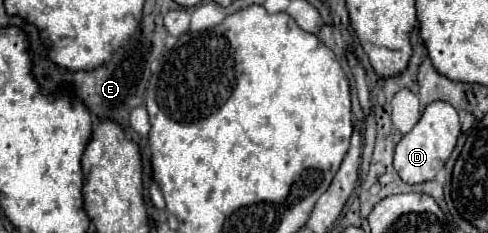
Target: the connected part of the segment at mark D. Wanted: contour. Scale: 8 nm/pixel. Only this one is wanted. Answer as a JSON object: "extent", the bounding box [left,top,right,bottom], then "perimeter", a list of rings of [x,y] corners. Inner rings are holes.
{"extent":[395,102,461,184],"perimeter":[[[431,102],[423,116],[419,118],[419,122],[413,126],[413,130],[409,134],[405,134],[399,142],[399,146],[395,148],[395,170],[401,176],[403,182],[407,184],[421,184],[421,182],[429,182],[437,176],[439,168],[445,166],[445,162],[449,160],[455,144],[457,144],[457,136],[461,132],[461,124],[459,124],[459,116],[457,110],[449,104],[449,102]]]}

